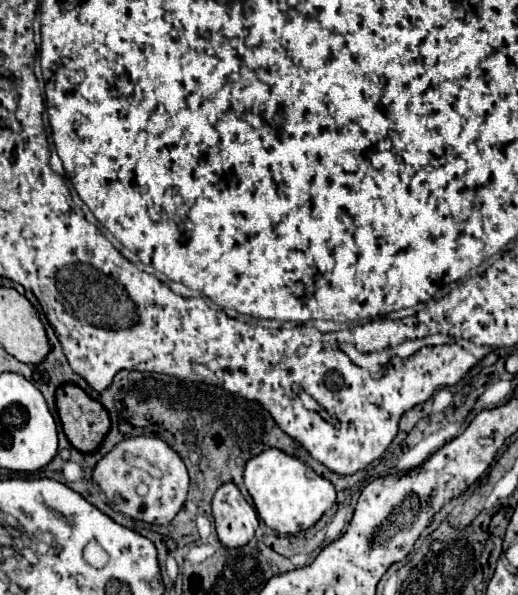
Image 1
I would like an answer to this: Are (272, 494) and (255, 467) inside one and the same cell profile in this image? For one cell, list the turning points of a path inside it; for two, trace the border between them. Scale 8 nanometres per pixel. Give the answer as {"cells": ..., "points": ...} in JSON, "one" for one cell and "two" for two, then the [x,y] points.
{"cells":"one","points":[[259,482]]}

